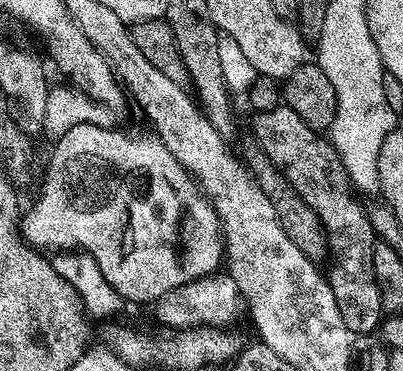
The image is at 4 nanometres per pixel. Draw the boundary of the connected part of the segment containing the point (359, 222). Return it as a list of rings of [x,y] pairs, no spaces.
[[[280,103],[273,111],[255,113],[253,119],[255,122],[252,123],[251,129],[255,132],[252,133],[254,140],[258,141],[265,155],[269,155],[269,159],[283,172],[285,179],[289,179],[293,191],[297,191],[297,195],[305,199],[307,206],[315,212],[317,219],[323,224],[323,231],[327,236],[329,261],[331,259],[331,273],[326,274],[326,279],[331,285],[333,299],[337,299],[341,319],[345,319],[345,327],[349,327],[352,335],[374,334],[385,317],[381,307],[381,291],[377,291],[377,279],[373,275],[373,251],[377,238],[367,218],[366,208],[362,204],[359,206],[354,195],[350,193],[352,190],[345,180],[335,148],[322,132],[310,129],[298,117],[297,111],[293,111],[288,105]]]

